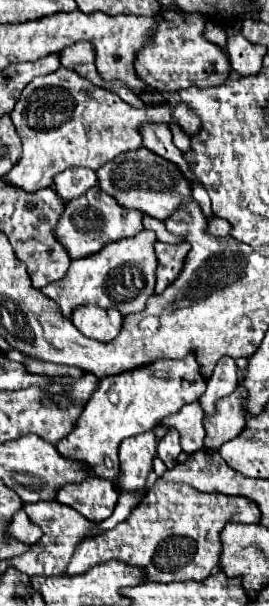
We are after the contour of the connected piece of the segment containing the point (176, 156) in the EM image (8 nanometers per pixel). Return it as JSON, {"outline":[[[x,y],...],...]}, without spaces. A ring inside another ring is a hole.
{"outline":[[[143,123],[139,131],[143,133],[143,145],[147,149],[151,149],[153,153],[161,155],[167,161],[173,161],[175,165],[179,165],[179,169],[183,171],[183,175],[187,179],[195,181],[195,177],[189,173],[183,153],[173,145],[173,135],[171,135],[171,129],[167,127],[167,123]]]}

